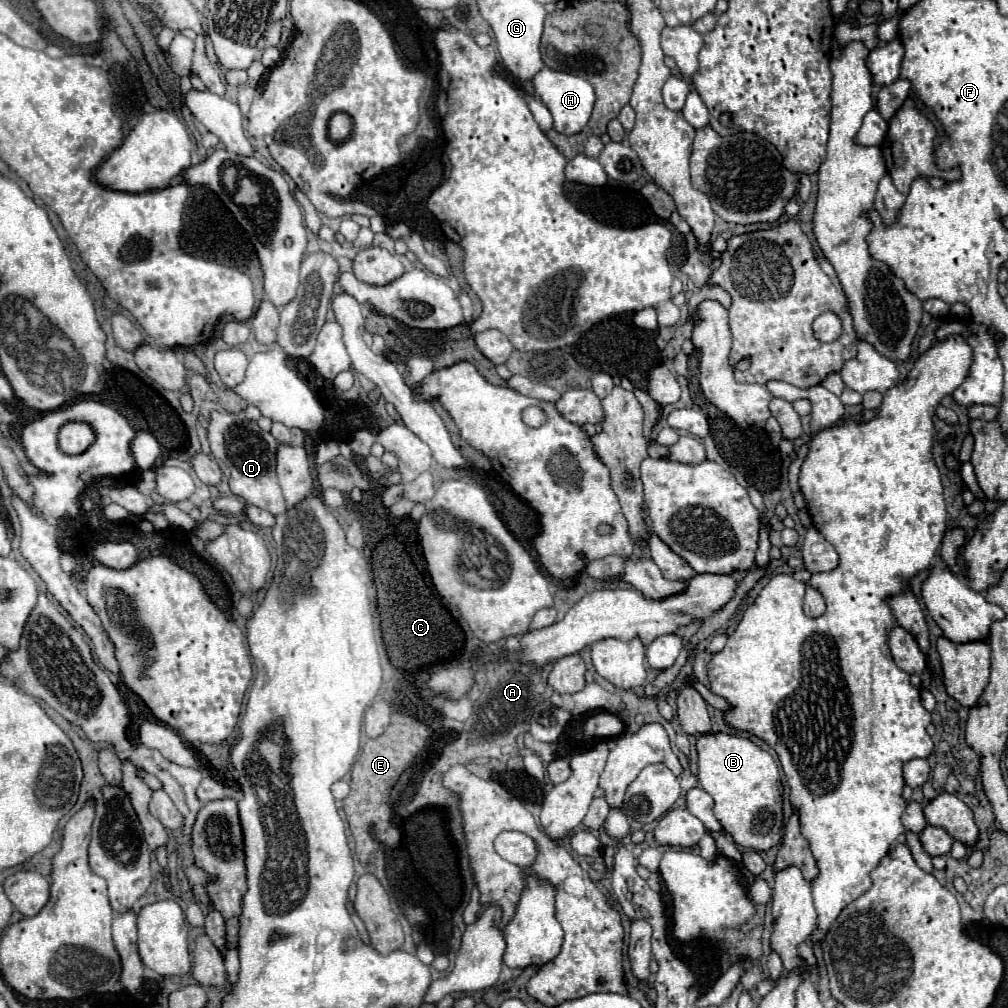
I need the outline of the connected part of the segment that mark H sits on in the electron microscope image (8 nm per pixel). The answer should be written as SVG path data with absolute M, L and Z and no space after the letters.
M544 68L544 70L540 70L540 74L536 74L536 78L532 78L532 84L534 84L536 96L540 96L542 102L548 106L548 110L552 112L554 128L560 134L576 134L588 124L592 108L594 108L594 100L596 100L594 88L588 80L568 74L568 72Z

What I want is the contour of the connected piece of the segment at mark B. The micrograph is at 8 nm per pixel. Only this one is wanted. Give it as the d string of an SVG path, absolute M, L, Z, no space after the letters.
M706 734L696 742L698 784L714 798L714 816L738 846L770 850L782 834L782 782L774 758L744 736Z

